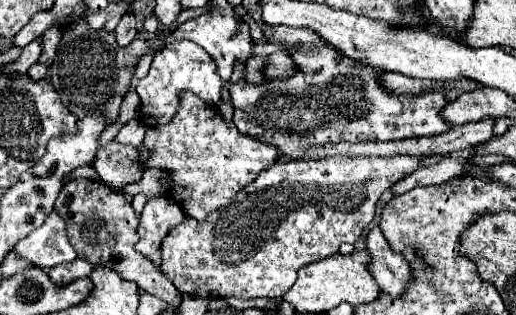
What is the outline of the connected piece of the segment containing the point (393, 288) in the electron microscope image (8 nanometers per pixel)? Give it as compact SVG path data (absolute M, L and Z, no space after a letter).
M372 227L368 237L366 237L366 251L370 251L370 259L374 259L374 263L370 265L370 275L374 275L376 283L382 287L384 293L392 295L392 297L400 297L406 283L412 279L410 267L406 263L406 259L400 253L394 253L386 241L386 237L382 235L382 231L378 227Z

